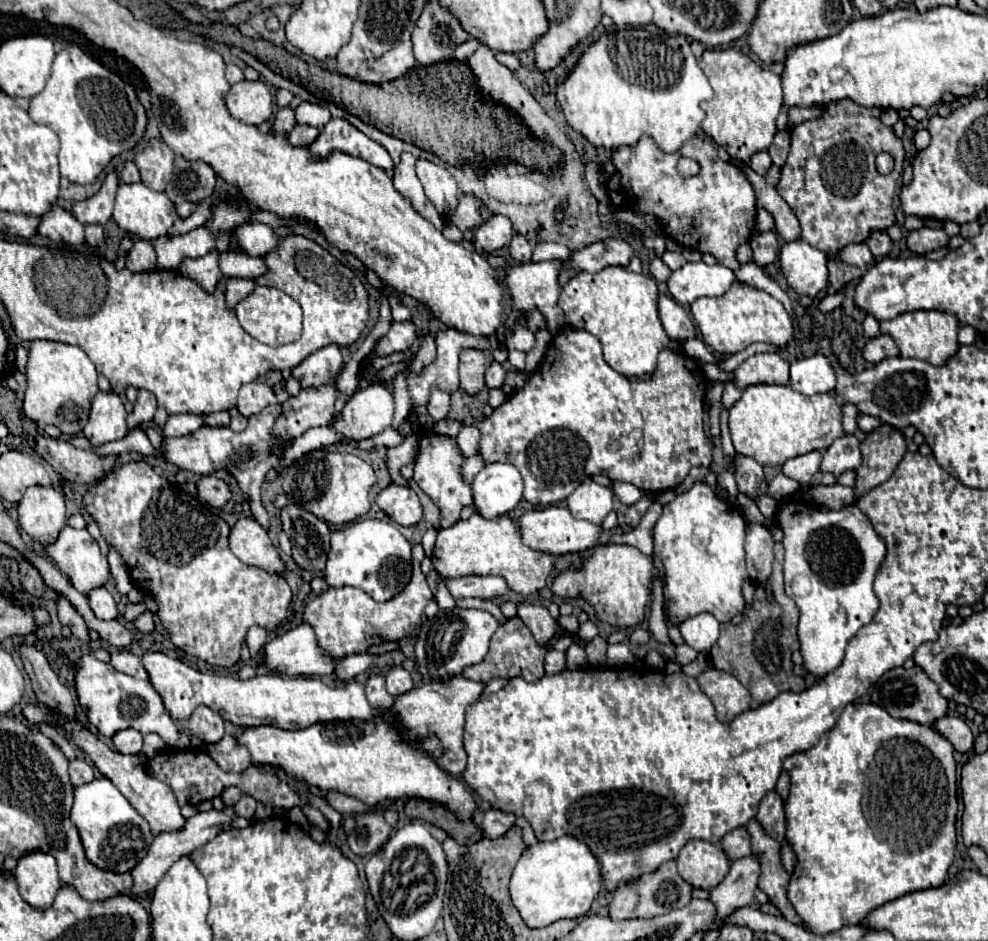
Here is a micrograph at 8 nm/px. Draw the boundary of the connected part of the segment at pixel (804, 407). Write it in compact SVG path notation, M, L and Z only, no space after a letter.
M752 384L730 408L730 434L738 454L750 456L764 466L782 466L786 460L812 450L826 450L842 432L842 412L830 394L804 396L790 386Z

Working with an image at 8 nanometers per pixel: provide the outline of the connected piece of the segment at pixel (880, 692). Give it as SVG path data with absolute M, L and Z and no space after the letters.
M914 666L910 670L894 668L894 670L886 672L872 688L872 702L882 706L894 718L912 720L912 722L918 722L924 726L932 726L934 720L942 718L948 710L948 702L946 702L946 698L942 698L938 694L936 682L932 682L920 666Z

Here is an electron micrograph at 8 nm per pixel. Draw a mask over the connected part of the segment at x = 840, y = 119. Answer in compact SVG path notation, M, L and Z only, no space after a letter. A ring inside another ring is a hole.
M844 98L826 104L822 116L804 120L790 128L790 152L776 190L794 210L802 226L802 240L810 242L810 246L818 246L818 250L826 254L836 256L838 250L842 250L844 246L864 242L874 230L886 230L894 224L892 200L898 186L898 178L902 174L904 148L902 142L894 136L892 128L882 124L880 114L880 108L864 108L852 102L850 98ZM880 152L888 152L894 158L894 170L888 176L876 172L874 158Z

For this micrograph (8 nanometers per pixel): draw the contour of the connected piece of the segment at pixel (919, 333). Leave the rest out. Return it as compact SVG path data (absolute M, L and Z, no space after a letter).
M916 310L900 314L892 320L880 322L880 332L894 338L902 358L918 358L926 360L932 366L944 366L956 352L958 352L958 320L954 314L938 312L938 310Z

